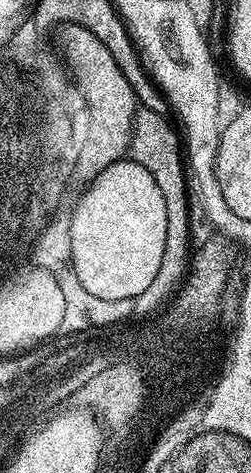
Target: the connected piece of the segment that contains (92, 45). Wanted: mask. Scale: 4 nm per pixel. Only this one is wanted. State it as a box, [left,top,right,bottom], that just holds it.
[59,25,139,161]

